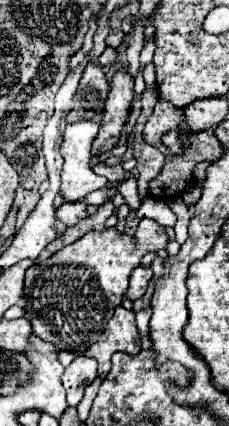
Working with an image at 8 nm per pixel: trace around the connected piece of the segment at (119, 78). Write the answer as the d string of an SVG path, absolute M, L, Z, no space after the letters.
M118 70L112 78L112 88L104 104L100 132L92 142L92 156L100 156L118 144L122 128L130 114L132 96L134 96L134 78L126 70Z

